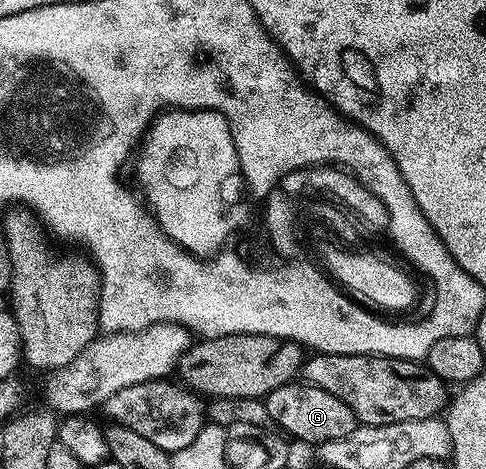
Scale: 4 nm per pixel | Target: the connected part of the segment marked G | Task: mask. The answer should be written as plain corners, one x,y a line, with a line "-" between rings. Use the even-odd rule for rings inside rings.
285,384
269,392
264,398
264,403
275,425
279,429
282,427
281,431
287,437
295,436
296,439
303,440
311,446
348,438
348,434
352,434
352,430
359,427
358,419
352,414
352,410
348,410
348,406
344,406
344,402
340,402
340,398
328,394
328,390
320,390
315,384

